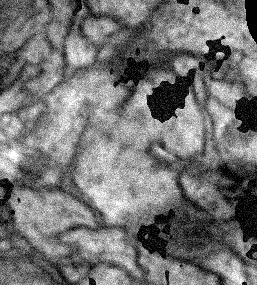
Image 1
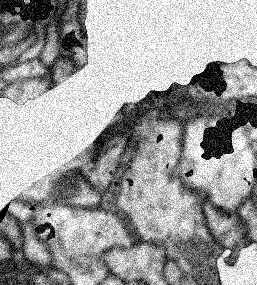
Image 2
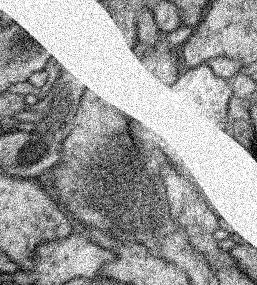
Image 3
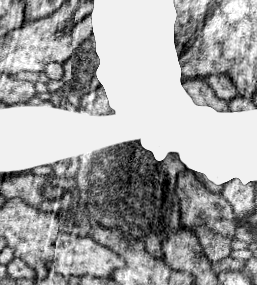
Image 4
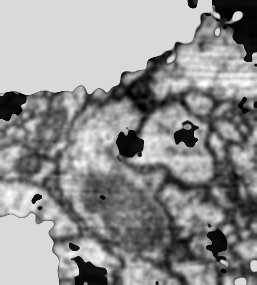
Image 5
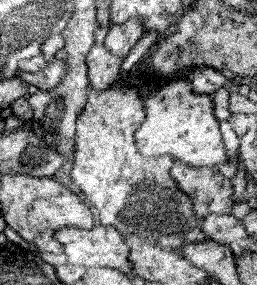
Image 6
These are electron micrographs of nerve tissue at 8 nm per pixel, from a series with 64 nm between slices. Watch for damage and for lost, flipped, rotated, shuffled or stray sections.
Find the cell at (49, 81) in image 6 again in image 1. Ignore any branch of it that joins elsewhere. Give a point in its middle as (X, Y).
(38, 49)

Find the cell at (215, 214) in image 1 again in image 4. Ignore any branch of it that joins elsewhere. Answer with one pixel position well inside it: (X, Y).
(200, 206)

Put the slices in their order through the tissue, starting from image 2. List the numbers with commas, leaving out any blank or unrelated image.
2, 1, 6, 5, 3, 4

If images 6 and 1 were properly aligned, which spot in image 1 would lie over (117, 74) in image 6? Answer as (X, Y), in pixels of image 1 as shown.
(94, 56)

